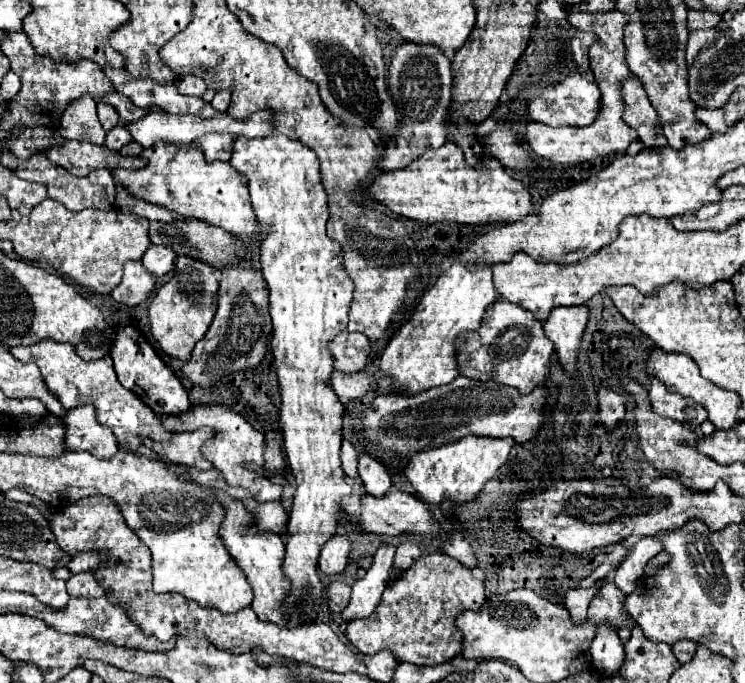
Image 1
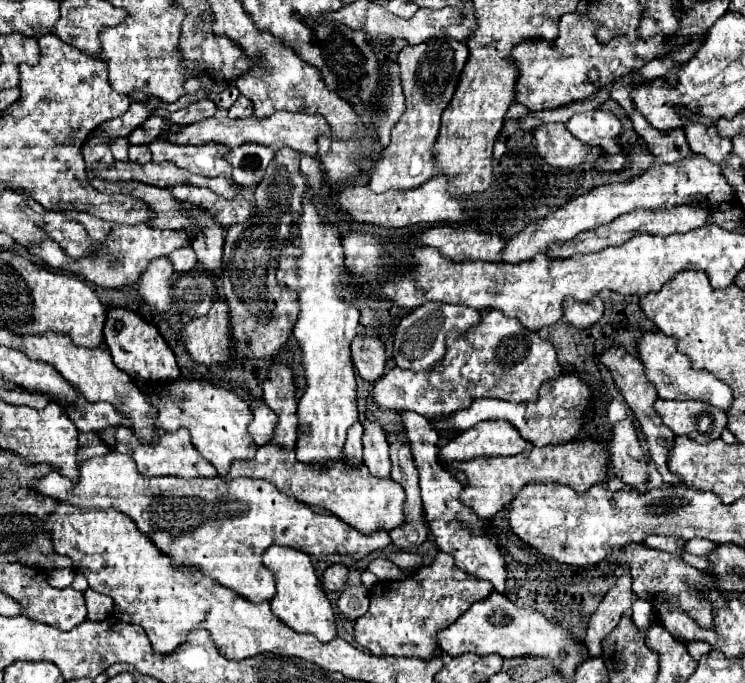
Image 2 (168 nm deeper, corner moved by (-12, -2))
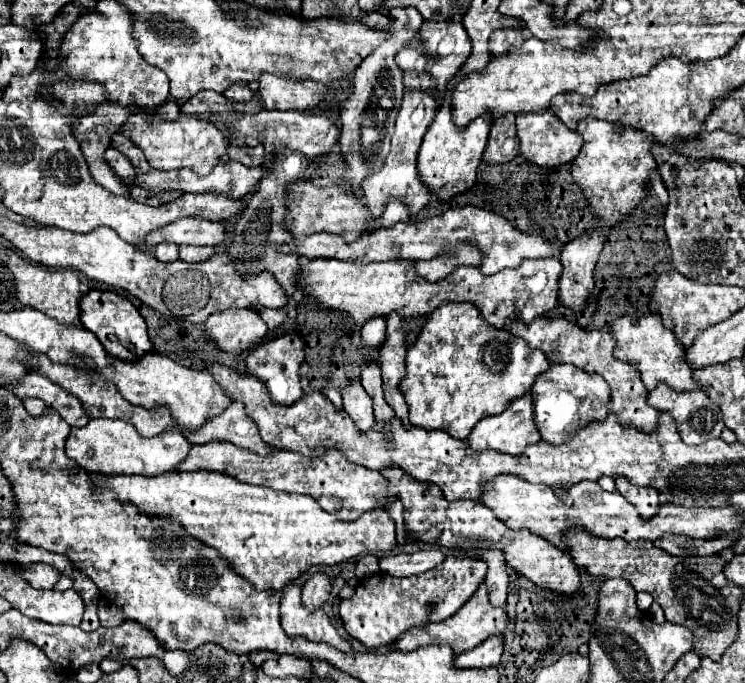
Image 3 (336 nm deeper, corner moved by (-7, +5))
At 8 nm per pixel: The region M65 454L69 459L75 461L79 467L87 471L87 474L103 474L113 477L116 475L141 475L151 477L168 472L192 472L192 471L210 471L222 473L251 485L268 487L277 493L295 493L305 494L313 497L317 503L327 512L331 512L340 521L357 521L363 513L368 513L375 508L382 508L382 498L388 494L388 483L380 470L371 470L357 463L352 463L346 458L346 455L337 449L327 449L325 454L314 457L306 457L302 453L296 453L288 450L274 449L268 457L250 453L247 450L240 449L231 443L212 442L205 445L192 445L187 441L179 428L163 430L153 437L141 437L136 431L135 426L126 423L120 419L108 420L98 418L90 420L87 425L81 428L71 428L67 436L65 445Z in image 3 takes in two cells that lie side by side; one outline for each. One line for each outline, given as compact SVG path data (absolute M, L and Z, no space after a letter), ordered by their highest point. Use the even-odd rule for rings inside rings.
M98 418L81 428L71 428L67 436L65 454L87 474L141 475L151 477L175 471L178 463L190 453L192 443L187 441L179 428L163 430L153 437L141 437L135 426L120 419Z
M215 441L205 445L192 445L188 456L175 467L175 472L200 470L222 473L243 483L268 487L277 493L309 495L322 509L333 513L340 521L357 521L363 513L384 507L382 498L388 494L388 483L380 470L371 470L352 463L346 455L334 448L314 457L274 449L272 454L263 458L231 443Z

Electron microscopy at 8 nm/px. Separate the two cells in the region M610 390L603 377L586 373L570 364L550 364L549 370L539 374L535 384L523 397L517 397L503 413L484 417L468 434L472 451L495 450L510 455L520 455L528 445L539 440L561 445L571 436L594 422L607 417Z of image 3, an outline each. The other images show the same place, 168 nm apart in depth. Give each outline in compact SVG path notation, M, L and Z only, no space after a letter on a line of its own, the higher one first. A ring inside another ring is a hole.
M550 364L548 371L539 374L530 391L535 426L541 440L551 445L561 445L582 427L603 421L610 414L610 390L603 377L586 373L570 364Z
M526 391L523 397L517 397L503 413L484 417L471 430L467 437L469 448L472 451L495 450L510 455L520 455L528 445L539 443L540 433L534 423L534 403L532 391Z

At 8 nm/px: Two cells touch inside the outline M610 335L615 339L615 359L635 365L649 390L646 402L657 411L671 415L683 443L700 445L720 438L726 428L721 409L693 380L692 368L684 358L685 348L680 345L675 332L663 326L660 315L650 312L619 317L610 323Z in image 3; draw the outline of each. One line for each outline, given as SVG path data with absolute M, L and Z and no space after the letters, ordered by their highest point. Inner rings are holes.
M641 313L636 316L624 316L610 323L610 335L615 339L615 359L635 365L639 371L645 388L655 389L657 384L667 384L676 390L692 390L700 388L693 380L692 368L685 361L685 348L675 332L663 326L662 319L657 313Z
M657 384L655 389L648 391L648 405L659 412L667 412L675 420L677 431L686 445L700 445L710 439L720 438L726 428L722 412L717 403L711 401L702 388L692 390L676 390L667 384Z

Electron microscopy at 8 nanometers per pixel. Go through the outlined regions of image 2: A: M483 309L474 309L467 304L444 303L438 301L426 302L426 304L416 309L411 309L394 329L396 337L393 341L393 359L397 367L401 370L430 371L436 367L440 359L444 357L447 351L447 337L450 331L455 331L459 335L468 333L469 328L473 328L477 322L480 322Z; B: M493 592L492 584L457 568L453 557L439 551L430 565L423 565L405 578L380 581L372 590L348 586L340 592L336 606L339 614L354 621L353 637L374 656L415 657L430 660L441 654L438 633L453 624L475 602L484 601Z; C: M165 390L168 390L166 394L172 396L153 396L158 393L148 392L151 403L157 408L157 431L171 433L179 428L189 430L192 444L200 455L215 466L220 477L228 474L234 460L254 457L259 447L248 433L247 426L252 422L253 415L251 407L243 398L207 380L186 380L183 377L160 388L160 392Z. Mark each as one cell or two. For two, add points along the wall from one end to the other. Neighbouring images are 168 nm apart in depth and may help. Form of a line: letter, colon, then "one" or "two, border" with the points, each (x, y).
A: one
B: two, border (369, 590), (367, 610), (354, 622)
C: one

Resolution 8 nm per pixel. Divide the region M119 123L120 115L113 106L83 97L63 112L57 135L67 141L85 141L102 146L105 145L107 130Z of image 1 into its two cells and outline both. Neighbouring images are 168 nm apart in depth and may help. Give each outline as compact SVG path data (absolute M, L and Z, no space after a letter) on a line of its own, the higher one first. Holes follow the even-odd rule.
M83 97L68 106L61 118L59 137L67 141L90 142L97 146L105 145L107 130L100 125L97 115L97 103L89 97Z
M104 101L97 103L97 115L100 125L102 125L102 128L105 128L105 130L114 128L114 126L121 123L121 118L120 115L117 114L117 110L110 104L104 103Z

